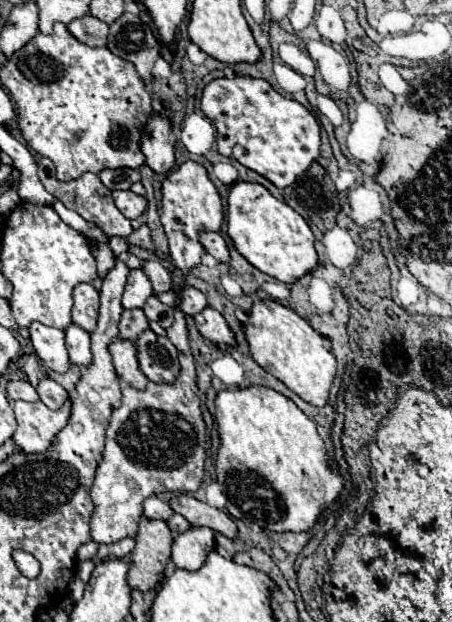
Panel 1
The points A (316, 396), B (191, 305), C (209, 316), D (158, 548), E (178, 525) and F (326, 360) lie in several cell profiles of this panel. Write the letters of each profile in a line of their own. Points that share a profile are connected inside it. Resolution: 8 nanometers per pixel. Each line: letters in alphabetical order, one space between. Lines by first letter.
A F
B
C
D
E

